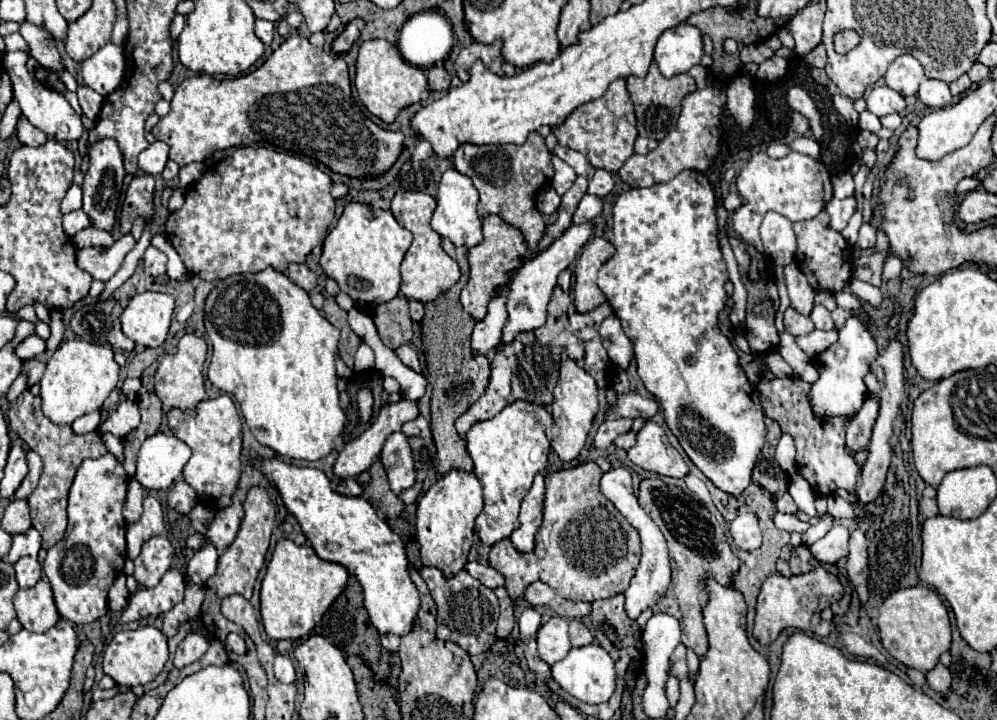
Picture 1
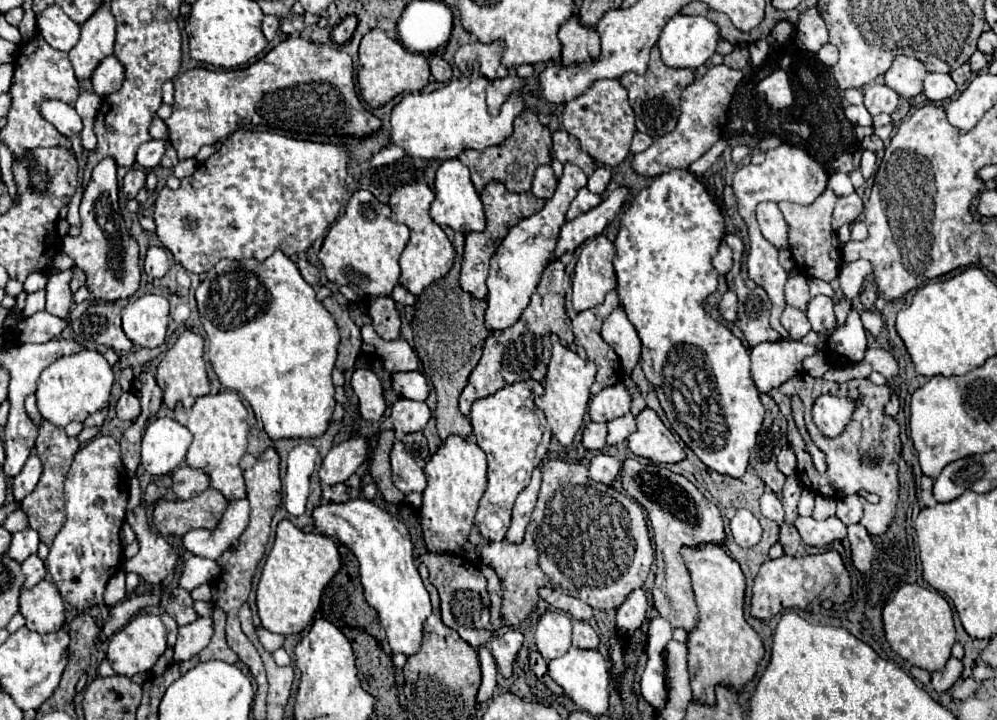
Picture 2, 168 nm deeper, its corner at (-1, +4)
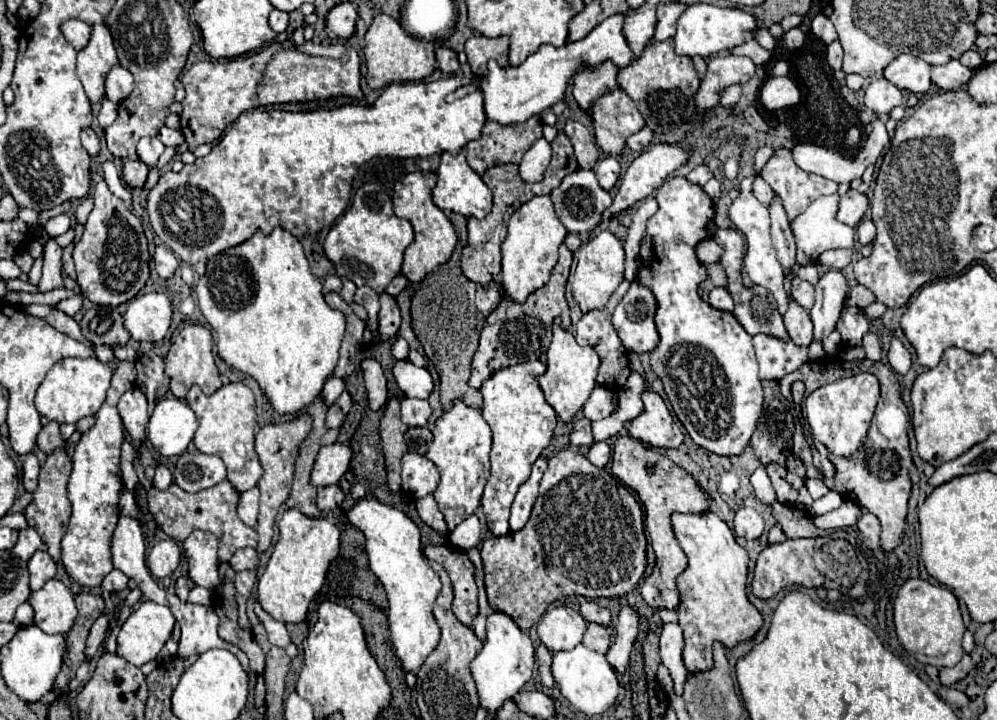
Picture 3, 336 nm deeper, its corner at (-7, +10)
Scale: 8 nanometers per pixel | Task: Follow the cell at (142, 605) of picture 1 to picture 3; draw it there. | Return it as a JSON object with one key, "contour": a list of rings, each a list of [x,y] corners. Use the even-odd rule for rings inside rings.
{"contour":[[[103,614],[93,626],[91,626],[91,632],[89,632],[89,640],[87,640],[87,660],[91,656],[95,656],[95,652],[99,650],[99,646],[103,644],[107,632],[109,632],[109,622],[113,620],[111,614]]]}

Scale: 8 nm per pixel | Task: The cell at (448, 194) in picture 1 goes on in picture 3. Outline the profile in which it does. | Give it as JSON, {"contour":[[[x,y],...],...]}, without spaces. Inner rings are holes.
{"contour":[[[465,148],[457,156],[451,156],[449,152],[443,152],[441,164],[439,164],[439,170],[437,170],[437,186],[433,188],[433,202],[443,212],[457,212],[457,214],[463,214],[465,218],[471,218],[471,216],[485,218],[491,212],[491,208],[493,208],[491,190],[469,168],[465,156],[467,156],[467,150]]]}

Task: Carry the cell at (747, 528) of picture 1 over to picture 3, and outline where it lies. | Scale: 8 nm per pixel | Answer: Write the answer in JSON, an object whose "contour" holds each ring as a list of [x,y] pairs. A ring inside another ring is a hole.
{"contour":[[[739,508],[733,522],[739,538],[757,540],[763,534],[763,516],[755,508]]]}

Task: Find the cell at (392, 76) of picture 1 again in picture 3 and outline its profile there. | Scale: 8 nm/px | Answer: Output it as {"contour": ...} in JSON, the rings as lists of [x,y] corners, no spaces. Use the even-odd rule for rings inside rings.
{"contour":[[[379,14],[373,18],[363,42],[361,42],[367,66],[367,84],[373,90],[385,88],[393,82],[417,82],[433,74],[435,70],[435,52],[433,42],[417,40],[405,32],[405,28],[387,14]]]}

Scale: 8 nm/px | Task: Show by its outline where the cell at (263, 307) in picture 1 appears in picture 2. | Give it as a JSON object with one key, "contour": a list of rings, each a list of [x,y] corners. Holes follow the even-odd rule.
{"contour":[[[281,250],[263,262],[219,260],[195,290],[201,324],[209,338],[209,362],[225,388],[245,396],[263,430],[273,438],[315,438],[321,436],[335,408],[331,372],[337,360],[339,328],[325,306],[315,300],[315,290],[303,280],[297,264]]]}

